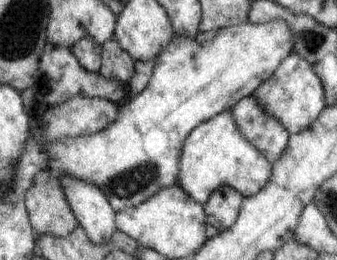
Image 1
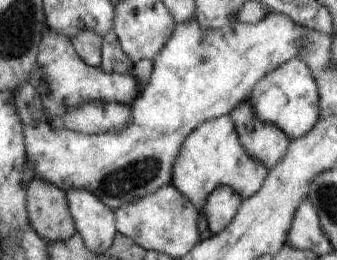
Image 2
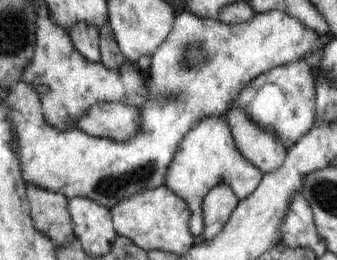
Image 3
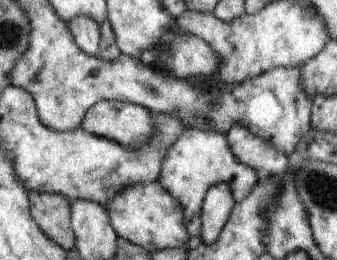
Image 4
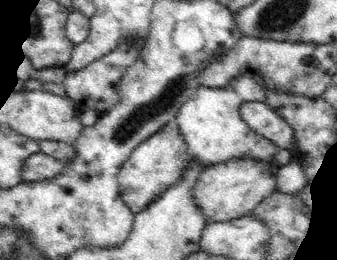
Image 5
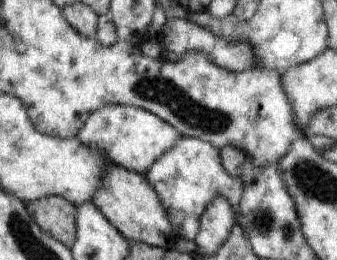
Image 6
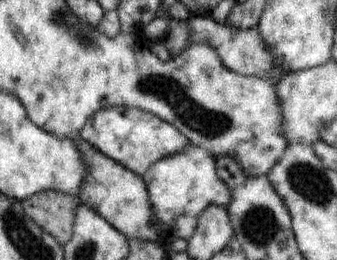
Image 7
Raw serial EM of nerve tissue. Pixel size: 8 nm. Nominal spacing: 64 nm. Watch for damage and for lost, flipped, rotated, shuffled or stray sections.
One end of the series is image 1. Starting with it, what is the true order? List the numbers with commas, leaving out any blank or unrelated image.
1, 2, 3, 4, 5, 6, 7

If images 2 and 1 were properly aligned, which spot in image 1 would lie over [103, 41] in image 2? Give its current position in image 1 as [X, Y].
[102, 43]

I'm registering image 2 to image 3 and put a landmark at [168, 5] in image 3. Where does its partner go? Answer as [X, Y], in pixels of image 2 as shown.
[169, 6]

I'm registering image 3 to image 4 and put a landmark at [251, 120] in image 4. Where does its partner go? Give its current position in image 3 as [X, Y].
[251, 116]

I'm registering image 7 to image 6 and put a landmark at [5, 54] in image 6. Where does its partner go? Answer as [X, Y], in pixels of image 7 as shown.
[8, 47]

